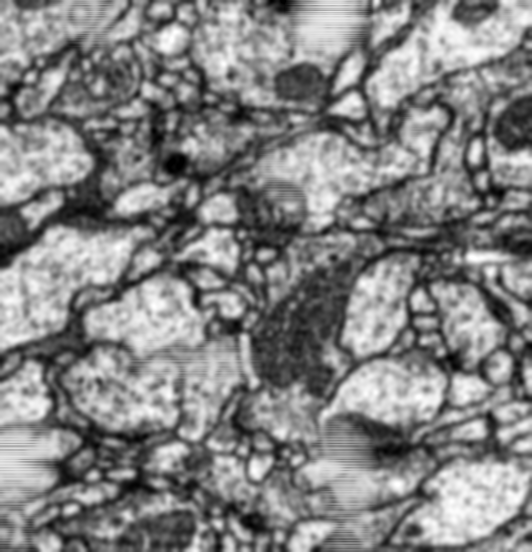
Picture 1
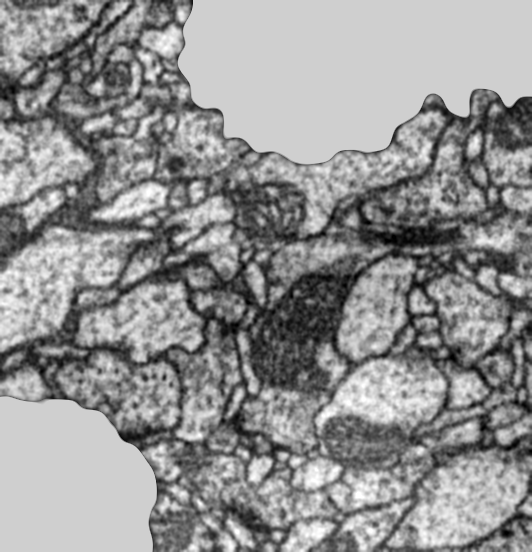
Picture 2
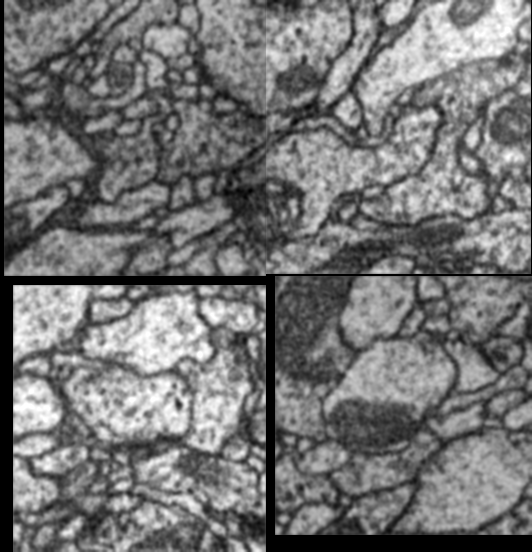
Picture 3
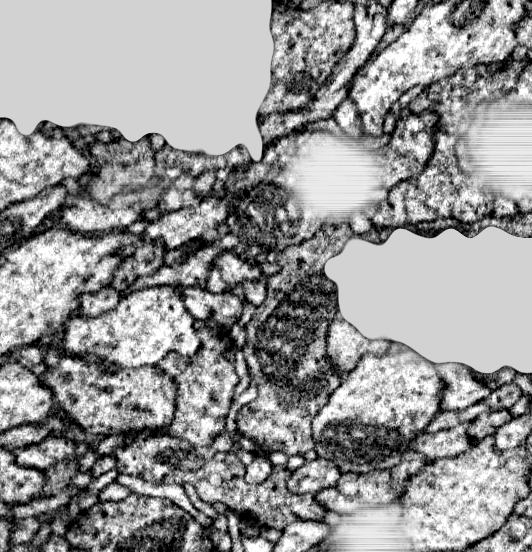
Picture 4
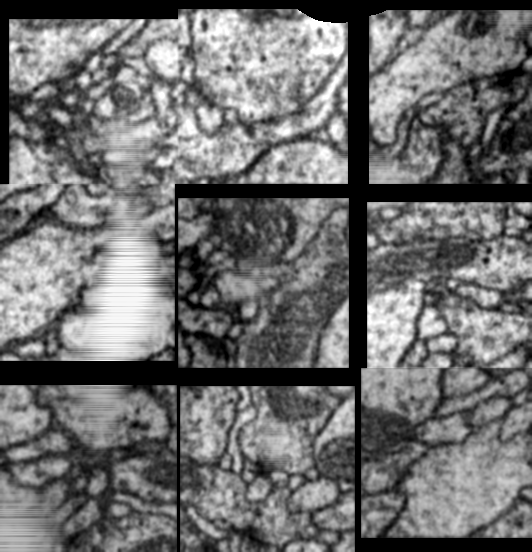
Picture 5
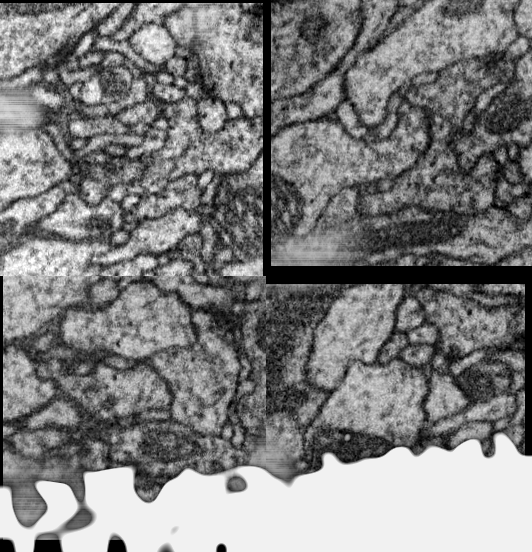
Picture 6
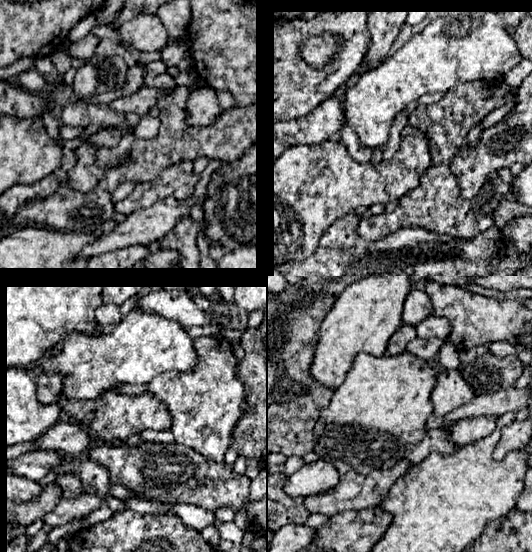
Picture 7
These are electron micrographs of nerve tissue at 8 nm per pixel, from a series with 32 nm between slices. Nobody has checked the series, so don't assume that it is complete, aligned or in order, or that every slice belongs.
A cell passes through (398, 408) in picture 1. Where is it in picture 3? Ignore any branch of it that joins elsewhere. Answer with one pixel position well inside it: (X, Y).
(392, 386)

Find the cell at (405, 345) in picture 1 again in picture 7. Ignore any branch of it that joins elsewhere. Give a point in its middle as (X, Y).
(402, 338)

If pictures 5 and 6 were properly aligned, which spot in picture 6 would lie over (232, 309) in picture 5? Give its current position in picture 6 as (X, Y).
(241, 284)

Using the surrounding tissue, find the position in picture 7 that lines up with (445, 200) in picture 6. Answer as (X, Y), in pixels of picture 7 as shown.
(449, 221)

